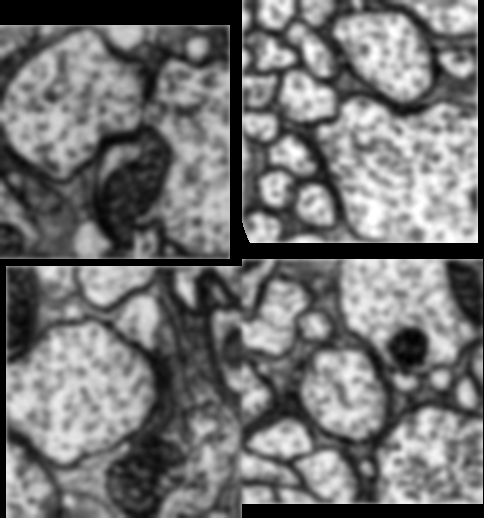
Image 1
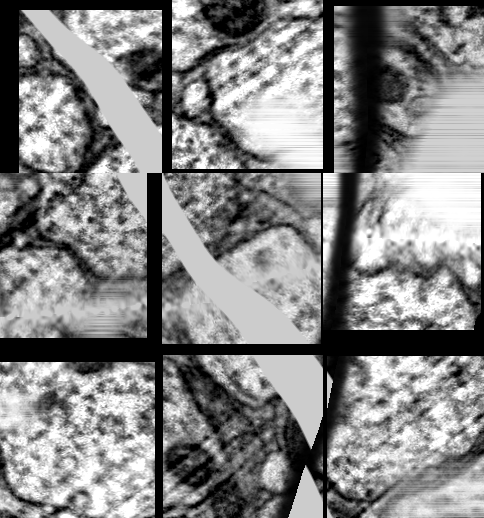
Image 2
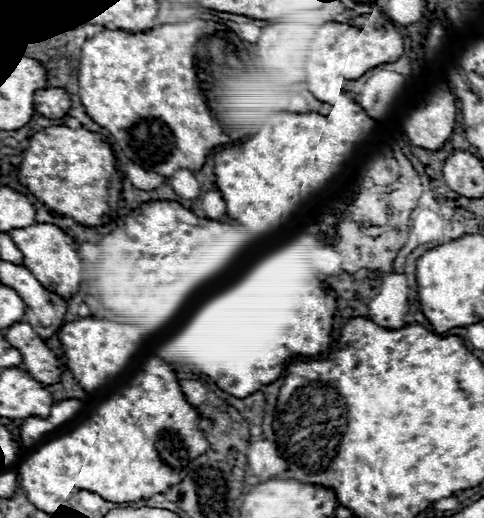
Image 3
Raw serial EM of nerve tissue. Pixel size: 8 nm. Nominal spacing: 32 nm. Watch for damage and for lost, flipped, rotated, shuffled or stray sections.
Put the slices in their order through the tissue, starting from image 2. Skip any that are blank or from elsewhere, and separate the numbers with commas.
2, 1, 3

